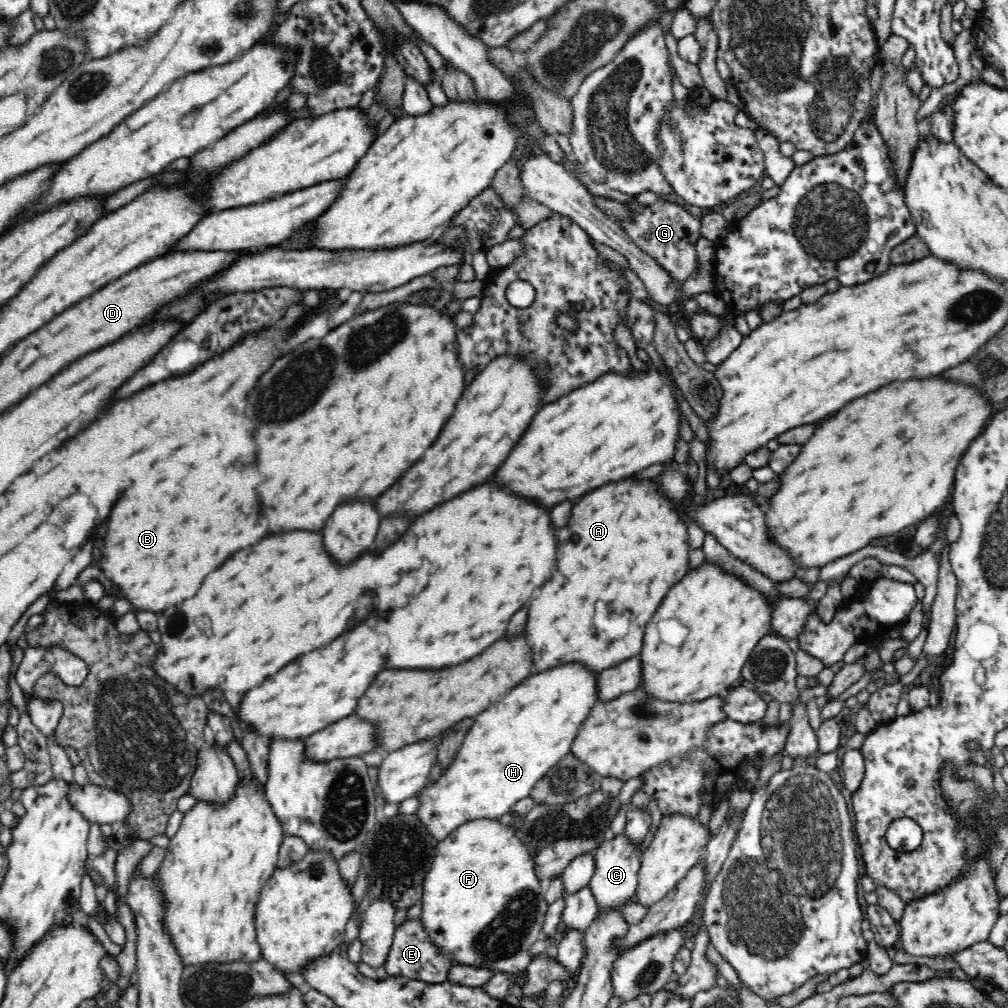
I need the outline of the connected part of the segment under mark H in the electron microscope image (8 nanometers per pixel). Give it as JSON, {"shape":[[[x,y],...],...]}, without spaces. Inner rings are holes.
{"shape":[[[566,664],[536,676],[530,675],[500,696],[498,702],[488,706],[485,712],[478,714],[454,762],[445,768],[446,772],[434,784],[417,794],[420,801],[417,817],[428,828],[430,836],[440,843],[468,820],[508,818],[513,813],[514,804],[529,796],[546,772],[571,753],[582,724],[597,703],[597,674],[595,670],[584,670],[580,664]]]}

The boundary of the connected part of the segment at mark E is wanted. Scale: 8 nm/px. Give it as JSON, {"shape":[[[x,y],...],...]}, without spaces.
{"shape":[[[405,920],[394,933],[390,952],[386,956],[386,964],[382,966],[383,976],[403,976],[412,980],[421,980],[429,984],[441,984],[447,980],[448,969],[454,965],[453,958],[449,958],[437,950],[437,946],[424,930],[422,921]]]}

